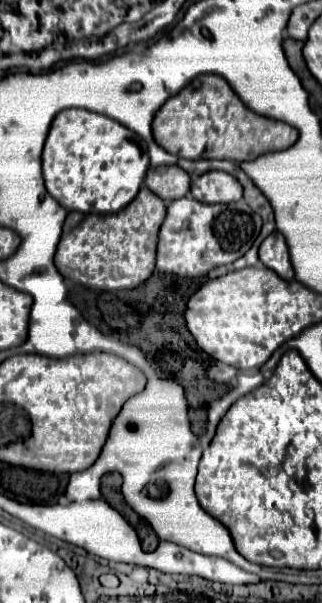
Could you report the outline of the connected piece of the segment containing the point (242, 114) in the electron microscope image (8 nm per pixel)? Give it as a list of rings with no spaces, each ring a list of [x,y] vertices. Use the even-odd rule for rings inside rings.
[[[199,75],[199,77],[195,77],[183,91],[173,95],[155,113],[151,127],[153,127],[153,139],[157,141],[157,145],[161,145],[171,155],[185,157],[185,159],[229,159],[229,161],[235,161],[235,163],[257,159],[263,153],[287,149],[299,137],[295,127],[291,127],[287,123],[281,123],[281,121],[273,121],[269,117],[261,117],[261,115],[253,113],[251,109],[247,109],[241,103],[241,99],[233,93],[229,83],[219,75]]]

